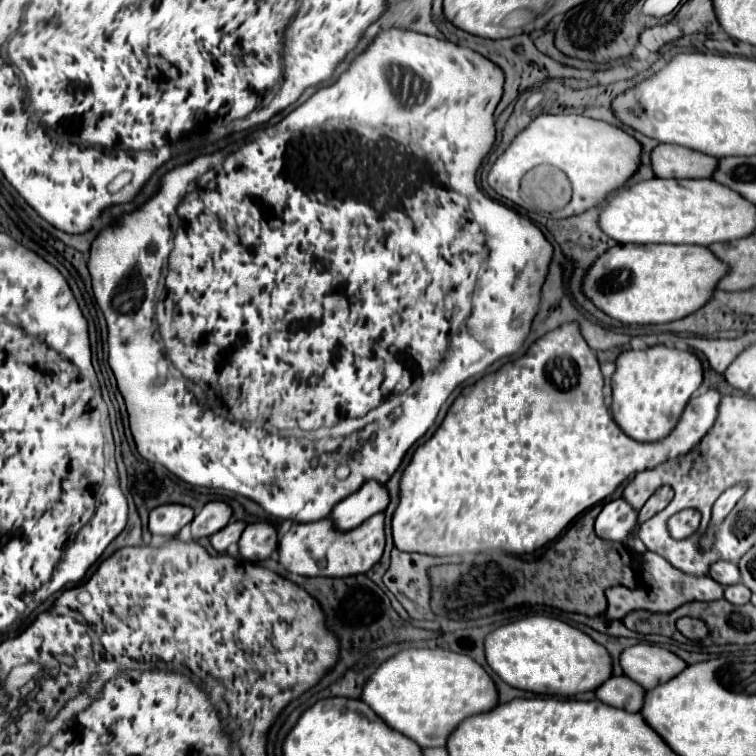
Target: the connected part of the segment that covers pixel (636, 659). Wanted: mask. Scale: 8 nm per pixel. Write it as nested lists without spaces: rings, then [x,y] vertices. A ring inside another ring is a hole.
[[[638,643],[620,653],[620,667],[626,677],[632,677],[632,681],[644,689],[650,689],[680,673],[686,663],[662,647]]]

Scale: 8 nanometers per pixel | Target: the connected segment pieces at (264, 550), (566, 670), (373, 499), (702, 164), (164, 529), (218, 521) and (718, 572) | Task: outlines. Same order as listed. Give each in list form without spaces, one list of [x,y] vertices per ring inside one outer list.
[[[252,523],[244,529],[238,541],[238,551],[242,559],[258,563],[272,557],[276,545],[278,545],[276,529],[270,523]]]
[[[546,615],[506,623],[486,635],[484,653],[490,669],[510,687],[540,695],[576,695],[600,687],[612,671],[608,651],[586,633]]]
[[[376,481],[364,483],[356,493],[340,501],[328,515],[334,523],[334,529],[340,533],[352,531],[362,525],[374,513],[384,511],[388,505],[388,491],[384,485],[376,485]]]
[[[658,145],[650,153],[650,167],[656,177],[704,179],[716,169],[716,159],[678,145]]]
[[[160,505],[150,511],[152,535],[176,535],[194,517],[194,511],[186,505]]]
[[[222,501],[206,503],[204,509],[190,523],[192,525],[192,537],[200,539],[200,537],[214,535],[222,527],[226,527],[226,523],[230,521],[230,515],[232,515],[232,509],[226,503],[222,503]]]
[[[720,561],[720,563],[714,563],[710,567],[710,577],[714,581],[718,581],[720,585],[724,585],[724,587],[736,585],[736,583],[740,583],[740,569],[738,569],[736,563]]]

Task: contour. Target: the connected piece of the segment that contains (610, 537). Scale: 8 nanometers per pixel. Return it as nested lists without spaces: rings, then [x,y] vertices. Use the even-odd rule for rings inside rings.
[[[614,499],[604,505],[596,519],[596,535],[606,541],[618,541],[636,553],[644,553],[646,545],[636,535],[638,509],[634,509],[626,499]]]

